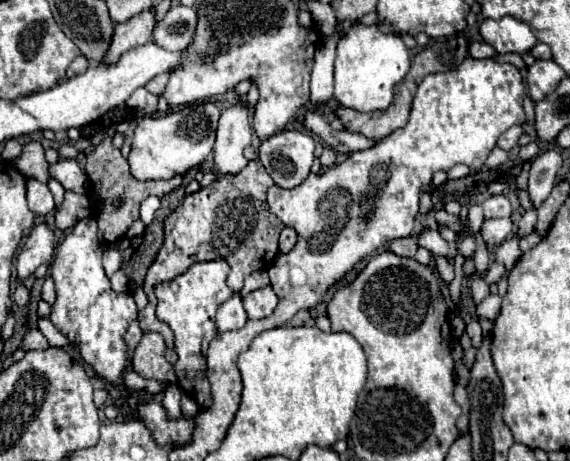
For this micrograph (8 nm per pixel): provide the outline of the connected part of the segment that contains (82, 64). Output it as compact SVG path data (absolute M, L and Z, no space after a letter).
M79 55L70 64L70 68L68 68L68 78L74 78L76 74L82 74L82 72L84 72L84 70L87 70L88 67L89 67L88 59L83 55Z

